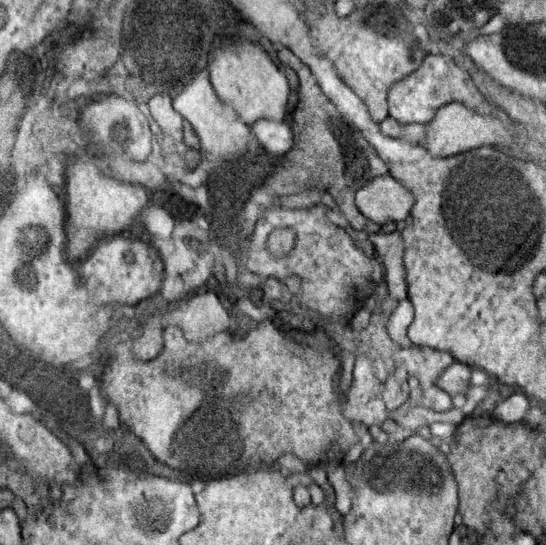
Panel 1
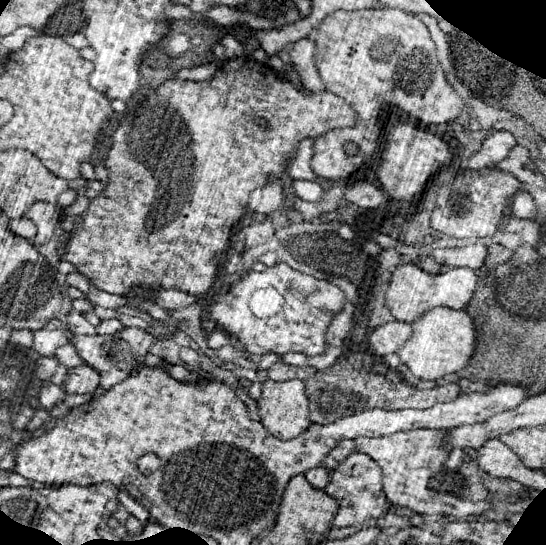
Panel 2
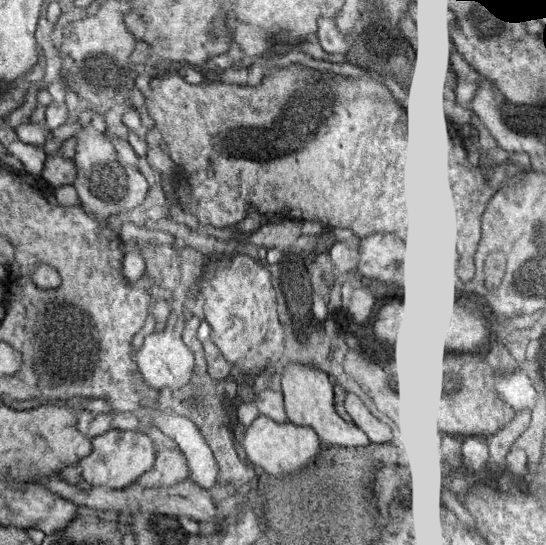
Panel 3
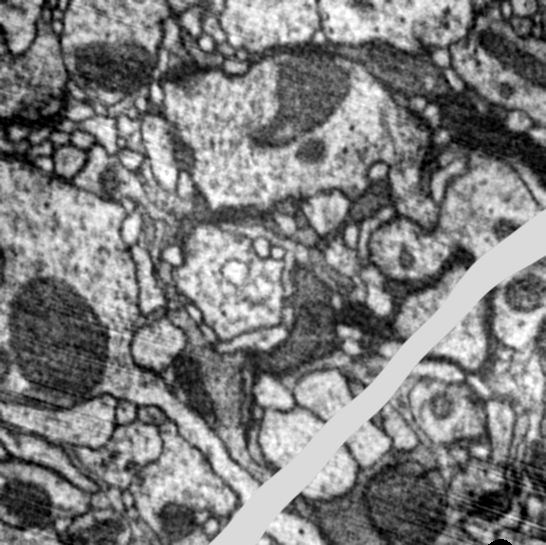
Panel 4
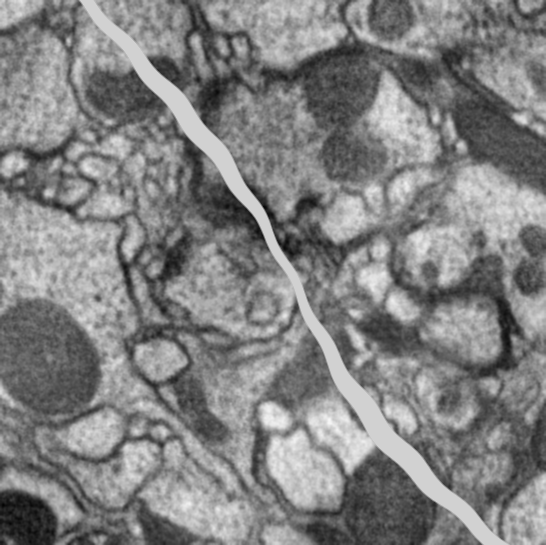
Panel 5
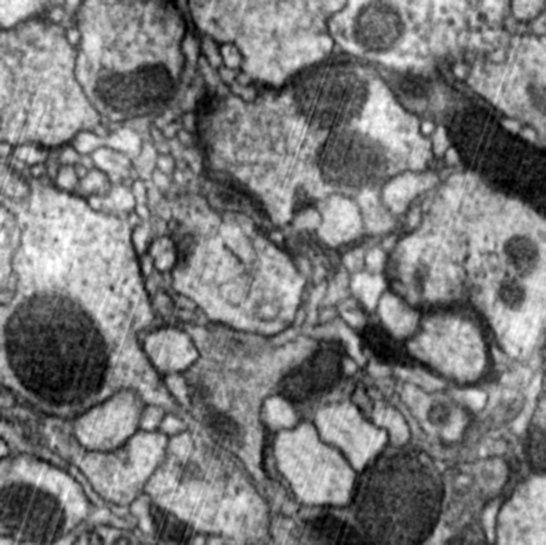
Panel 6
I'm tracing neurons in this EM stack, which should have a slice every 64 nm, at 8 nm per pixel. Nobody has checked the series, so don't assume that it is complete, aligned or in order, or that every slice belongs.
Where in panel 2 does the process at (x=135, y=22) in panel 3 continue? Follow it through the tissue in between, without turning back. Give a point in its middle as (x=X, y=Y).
(x=26, y=227)

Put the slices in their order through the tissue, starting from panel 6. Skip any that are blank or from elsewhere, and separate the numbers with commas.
6, 5, 1, 4, 2, 3

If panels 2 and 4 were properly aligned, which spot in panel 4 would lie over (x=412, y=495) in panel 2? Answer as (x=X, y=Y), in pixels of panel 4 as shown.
(x=152, y=498)

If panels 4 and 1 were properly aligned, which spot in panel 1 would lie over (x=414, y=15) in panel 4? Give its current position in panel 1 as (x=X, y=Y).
(x=110, y=514)

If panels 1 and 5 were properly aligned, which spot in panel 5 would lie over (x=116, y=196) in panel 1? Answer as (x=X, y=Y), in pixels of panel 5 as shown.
(x=449, y=327)

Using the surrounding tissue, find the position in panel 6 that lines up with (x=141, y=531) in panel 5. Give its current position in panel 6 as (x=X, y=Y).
(x=149, y=525)

